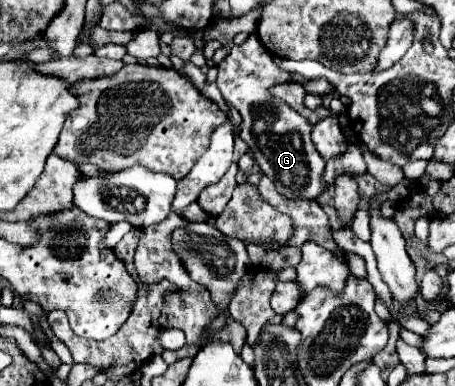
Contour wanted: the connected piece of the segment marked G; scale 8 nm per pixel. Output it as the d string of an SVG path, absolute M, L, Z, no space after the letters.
M251 33L243 45L233 45L231 53L217 67L217 87L225 101L241 113L241 139L249 145L251 157L263 175L267 175L275 183L275 189L287 199L317 199L323 191L321 173L325 159L311 141L311 125L283 99L275 99L267 91L271 85L289 81L291 73L273 63L271 53L255 33Z

